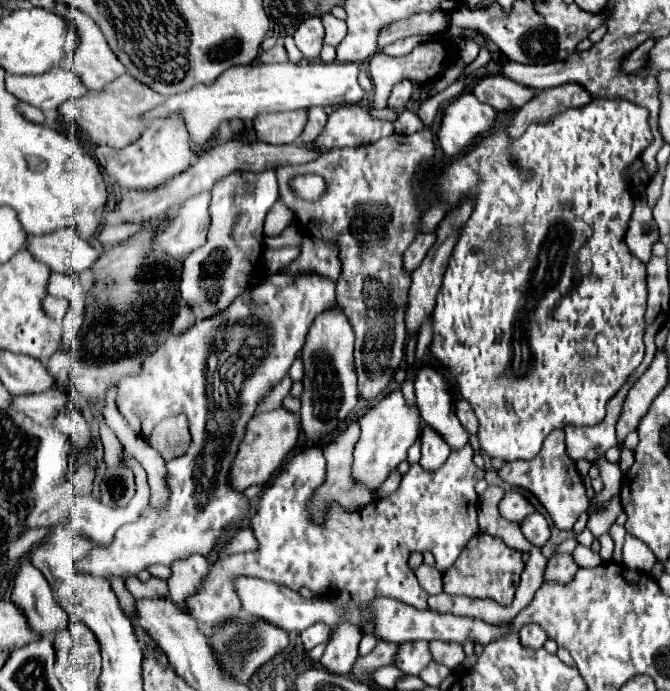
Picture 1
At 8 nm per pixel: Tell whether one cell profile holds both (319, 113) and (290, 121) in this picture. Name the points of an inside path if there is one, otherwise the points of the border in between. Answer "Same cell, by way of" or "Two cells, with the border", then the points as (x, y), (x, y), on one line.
Two cells, with the border (299, 142), (299, 136), (301, 135), (301, 132), (303, 132), (304, 125), (307, 123), (307, 111)

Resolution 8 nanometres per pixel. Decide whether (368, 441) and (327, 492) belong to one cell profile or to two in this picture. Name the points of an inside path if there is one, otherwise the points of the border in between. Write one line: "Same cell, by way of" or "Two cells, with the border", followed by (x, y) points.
Two cells, with the border (355, 419), (360, 426), (360, 436), (354, 447), (351, 476), (360, 487), (366, 488), (370, 493), (373, 493)

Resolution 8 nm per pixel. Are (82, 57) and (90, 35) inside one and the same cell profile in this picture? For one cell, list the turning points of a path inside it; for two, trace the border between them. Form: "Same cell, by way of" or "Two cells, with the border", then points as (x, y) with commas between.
Same cell, by way of (88, 46)

